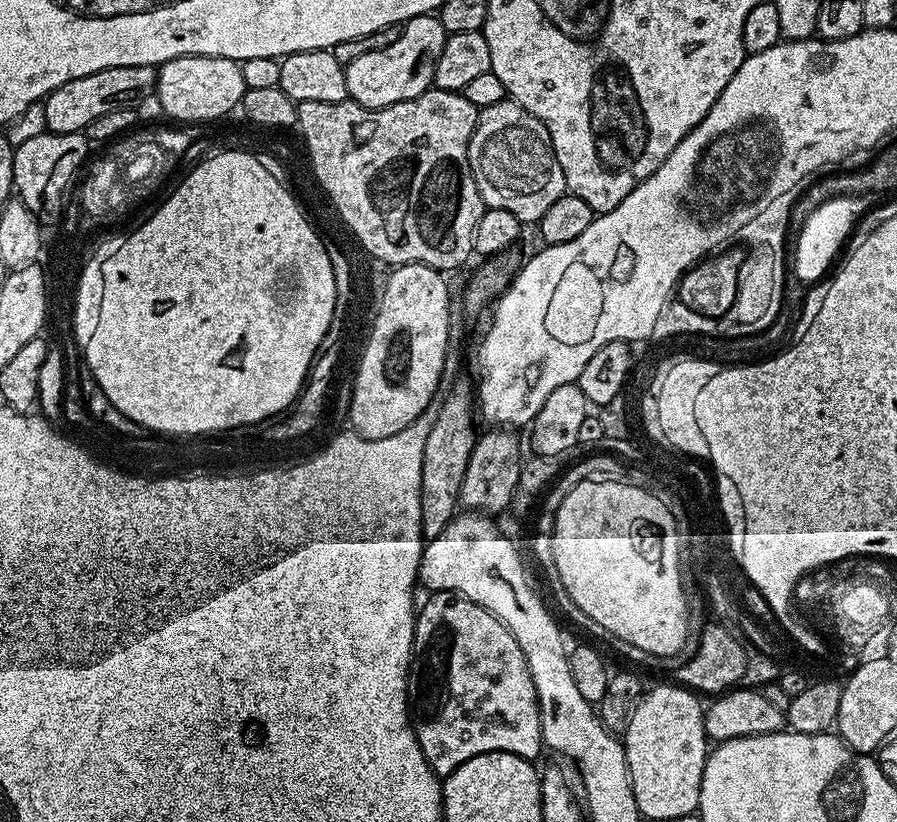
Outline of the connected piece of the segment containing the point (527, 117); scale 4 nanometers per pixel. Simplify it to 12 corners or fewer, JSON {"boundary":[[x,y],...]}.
{"boundary":[[479,109],[468,161],[485,205],[535,225],[568,186],[546,126]]}

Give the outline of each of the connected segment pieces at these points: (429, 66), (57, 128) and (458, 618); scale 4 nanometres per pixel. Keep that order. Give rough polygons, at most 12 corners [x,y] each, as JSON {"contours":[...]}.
{"contours":[[[439,15],[346,65],[349,97],[385,108],[433,87],[448,37]],[[104,68],[43,101],[45,129],[84,132],[155,93],[157,69]],[[433,592],[412,643],[414,719],[451,778],[539,761],[544,703],[497,616]]]}

